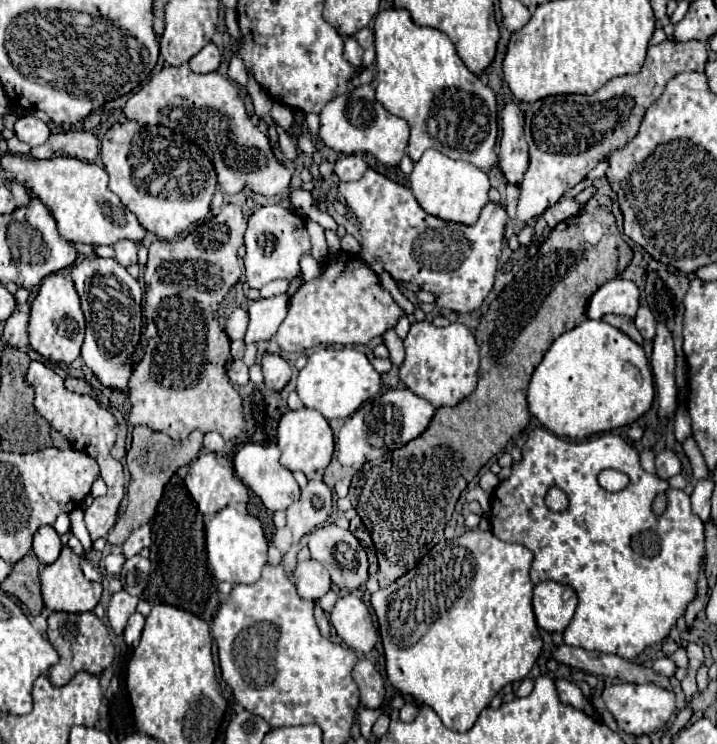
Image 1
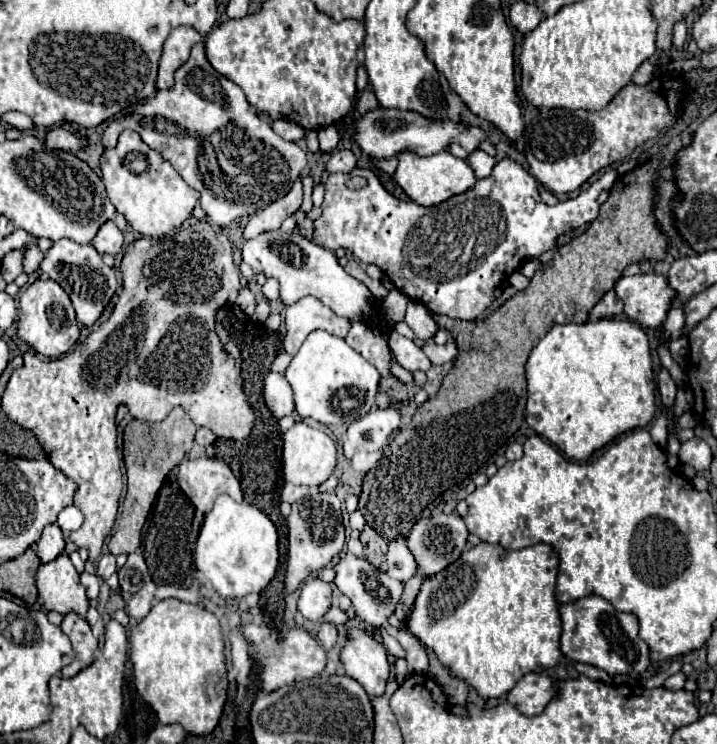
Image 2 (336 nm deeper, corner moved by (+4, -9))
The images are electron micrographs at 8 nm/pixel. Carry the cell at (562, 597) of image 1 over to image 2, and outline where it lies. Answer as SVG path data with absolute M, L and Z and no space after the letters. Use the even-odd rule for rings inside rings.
M584 596L576 602L564 604L560 650L574 662L590 664L608 674L642 674L650 666L648 644L638 636L638 618L628 612L618 612L608 600L600 596Z

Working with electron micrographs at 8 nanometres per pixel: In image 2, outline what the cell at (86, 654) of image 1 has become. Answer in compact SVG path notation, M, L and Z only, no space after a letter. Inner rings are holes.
M66 614L64 622L62 622L62 630L64 634L70 638L72 648L76 652L76 658L62 668L62 676L64 678L72 678L76 676L80 670L84 670L86 666L90 666L96 658L96 650L98 650L98 640L94 638L90 624L80 618L78 614Z

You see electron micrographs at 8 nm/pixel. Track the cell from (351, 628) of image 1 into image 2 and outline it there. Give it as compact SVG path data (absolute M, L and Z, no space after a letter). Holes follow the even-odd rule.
M350 630L350 640L340 654L346 674L362 684L370 698L384 694L390 666L386 648L364 630Z

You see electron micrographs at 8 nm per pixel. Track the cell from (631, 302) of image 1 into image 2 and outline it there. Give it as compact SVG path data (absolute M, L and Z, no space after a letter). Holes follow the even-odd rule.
M658 272L622 276L614 290L624 302L624 314L646 328L658 328L676 298L668 276Z

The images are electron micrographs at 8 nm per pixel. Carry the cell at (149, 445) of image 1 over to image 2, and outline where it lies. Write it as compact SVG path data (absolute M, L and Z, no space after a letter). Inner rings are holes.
M174 408L162 422L142 422L142 420L130 420L124 428L124 466L128 474L128 492L122 504L120 520L112 532L112 538L108 540L108 550L118 554L132 554L142 542L142 526L146 522L146 516L152 508L152 502L166 478L166 474L184 460L184 456L190 452L192 442L196 434L196 424L188 418L188 414L182 408Z

